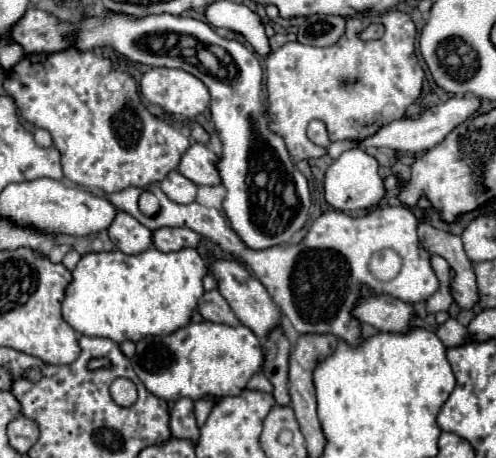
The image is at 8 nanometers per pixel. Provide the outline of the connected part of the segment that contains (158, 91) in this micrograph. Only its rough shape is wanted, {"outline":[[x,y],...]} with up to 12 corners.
{"outline":[[151,68],[141,94],[193,120],[209,106],[207,86],[185,70]]}

